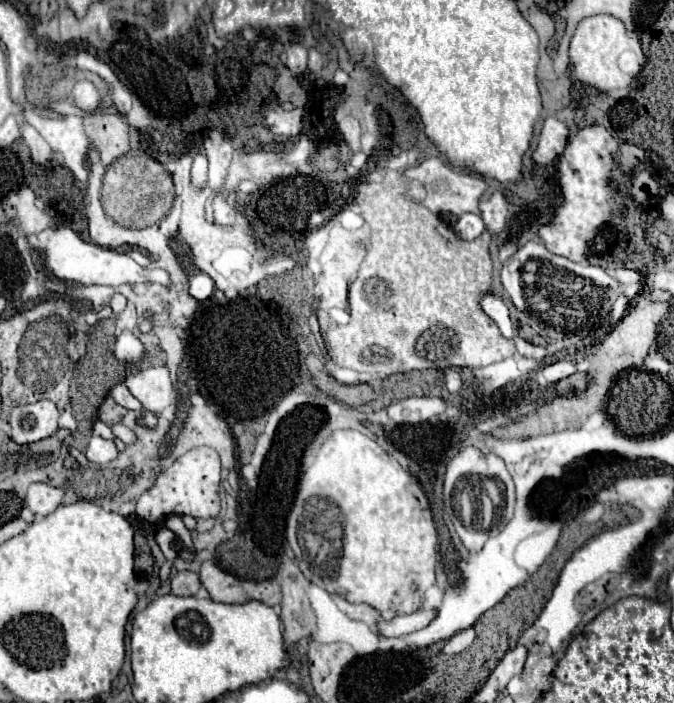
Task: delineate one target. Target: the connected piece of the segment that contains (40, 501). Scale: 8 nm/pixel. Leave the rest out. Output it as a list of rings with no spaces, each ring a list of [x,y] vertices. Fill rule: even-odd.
[[[32,484],[28,488],[24,506],[34,512],[34,516],[48,516],[62,504],[64,492],[48,484]]]

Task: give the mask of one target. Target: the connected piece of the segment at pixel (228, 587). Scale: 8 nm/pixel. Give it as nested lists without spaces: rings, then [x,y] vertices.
[[[202,562],[200,566],[200,584],[208,592],[210,600],[222,604],[242,604],[248,600],[266,602],[268,606],[278,606],[282,594],[276,580],[250,582],[238,580],[236,576],[220,570],[214,562]]]

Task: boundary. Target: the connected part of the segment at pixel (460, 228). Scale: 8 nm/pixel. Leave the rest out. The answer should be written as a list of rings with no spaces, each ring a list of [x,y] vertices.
[[[462,214],[454,226],[454,232],[462,238],[462,240],[474,240],[476,236],[480,236],[484,232],[484,222],[478,214]]]

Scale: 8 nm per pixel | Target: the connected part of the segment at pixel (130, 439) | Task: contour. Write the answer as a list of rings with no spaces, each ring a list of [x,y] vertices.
[[[114,424],[112,430],[114,430],[114,434],[116,434],[126,446],[130,446],[130,444],[136,442],[136,434],[134,434],[128,426],[124,426],[124,424]]]

